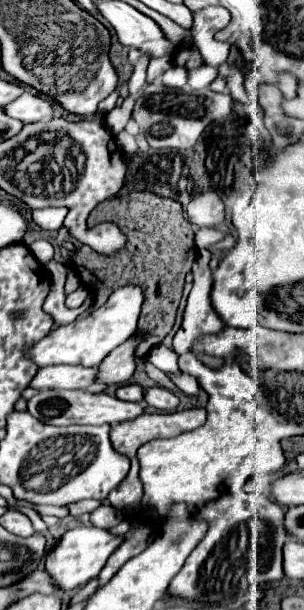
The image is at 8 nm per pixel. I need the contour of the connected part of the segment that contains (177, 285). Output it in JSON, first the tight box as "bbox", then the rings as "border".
{"bbox":[72,192,196,356],"border":[[[132,192],[128,196],[100,202],[88,216],[88,226],[100,222],[116,222],[128,236],[128,244],[114,256],[102,256],[88,246],[78,246],[72,256],[78,278],[84,286],[92,286],[96,302],[108,300],[108,296],[120,286],[136,284],[144,290],[144,306],[134,336],[144,334],[144,342],[136,346],[136,356],[146,356],[150,348],[158,346],[174,326],[178,302],[182,298],[184,278],[196,260],[196,244],[192,224],[184,218],[184,208],[172,198],[162,198],[152,192]]]}

